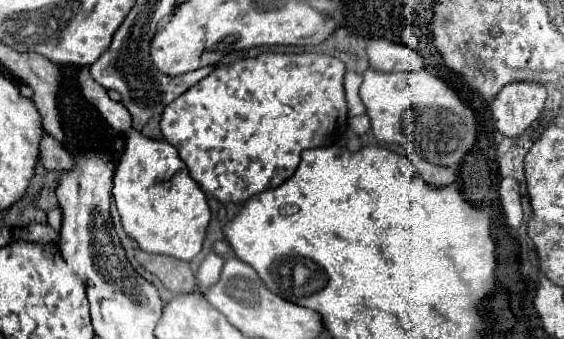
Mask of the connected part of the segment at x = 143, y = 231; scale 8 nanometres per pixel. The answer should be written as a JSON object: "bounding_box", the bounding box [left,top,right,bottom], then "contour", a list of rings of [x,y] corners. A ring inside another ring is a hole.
{"bounding_box":[113,127,211,261],"contour":[[[131,127],[125,133],[125,149],[113,179],[113,199],[121,215],[123,231],[139,249],[171,255],[181,261],[191,261],[201,251],[211,211],[177,149],[163,139],[149,139]]]}

